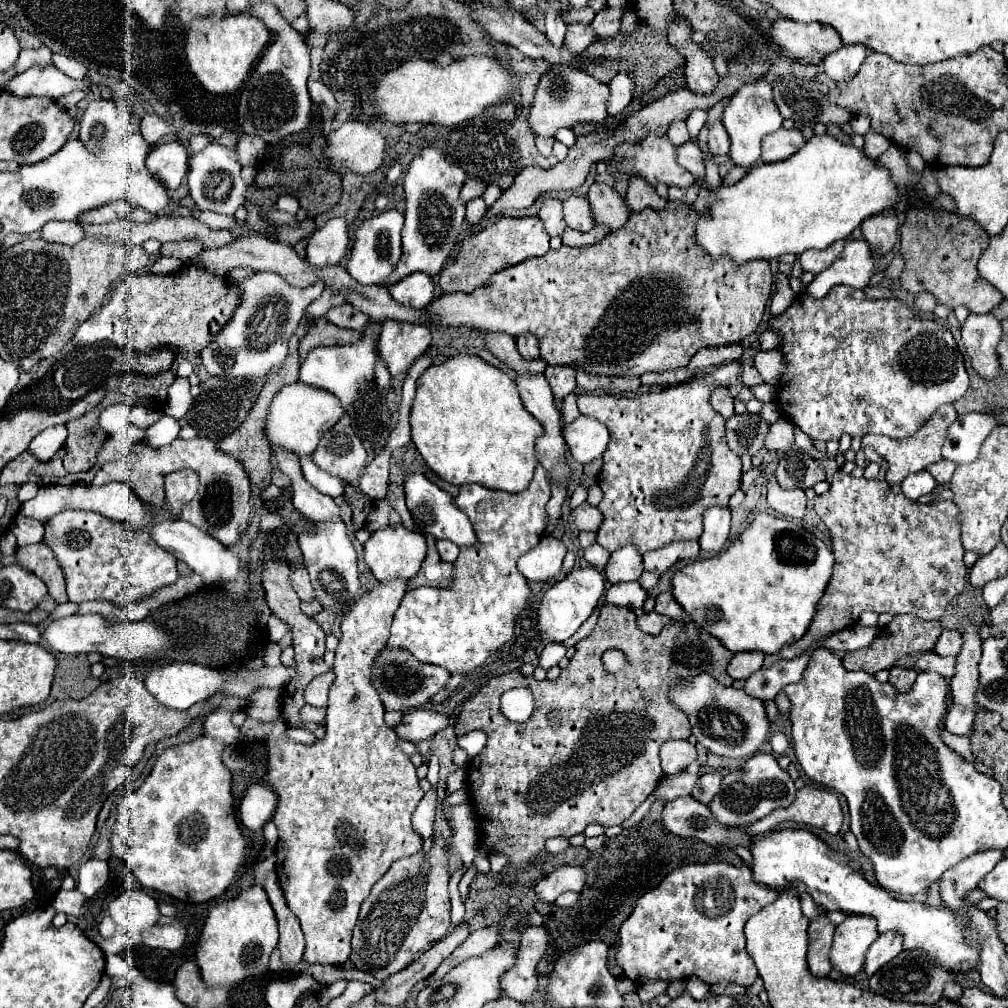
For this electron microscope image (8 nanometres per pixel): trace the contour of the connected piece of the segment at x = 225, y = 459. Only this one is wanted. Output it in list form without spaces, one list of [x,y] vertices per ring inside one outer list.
[[[176,438],[172,444],[162,446],[160,450],[152,450],[148,444],[142,444],[144,452],[138,452],[136,446],[132,448],[130,456],[120,460],[120,462],[106,462],[90,482],[92,486],[102,486],[114,480],[126,482],[128,486],[134,488],[134,492],[144,498],[146,504],[150,506],[164,506],[164,478],[182,468],[192,468],[200,476],[200,488],[196,498],[184,506],[180,512],[180,518],[194,524],[196,528],[208,532],[212,538],[222,542],[224,546],[234,546],[242,532],[250,524],[250,482],[248,476],[244,474],[242,464],[220,452],[216,448],[214,440],[208,438],[192,438],[192,440],[180,440]]]

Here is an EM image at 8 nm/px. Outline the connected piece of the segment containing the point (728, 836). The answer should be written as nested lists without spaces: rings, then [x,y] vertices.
[[[692,796],[666,802],[662,810],[662,828],[676,836],[696,836],[710,846],[734,848],[736,844],[742,844],[748,848],[752,842],[752,836],[716,822],[710,808],[696,802]]]

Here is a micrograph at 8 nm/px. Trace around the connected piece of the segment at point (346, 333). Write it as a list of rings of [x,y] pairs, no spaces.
[[[316,318],[310,324],[310,328],[304,334],[304,338],[300,340],[300,346],[298,346],[300,362],[316,346],[334,346],[334,344],[344,344],[344,342],[350,344],[350,342],[356,342],[356,338],[358,338],[358,334],[354,330],[338,328],[338,326],[330,324],[326,318]]]

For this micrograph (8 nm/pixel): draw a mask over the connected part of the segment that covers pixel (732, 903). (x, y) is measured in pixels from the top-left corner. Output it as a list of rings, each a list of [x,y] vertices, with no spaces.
[[[728,862],[712,864],[686,864],[672,870],[656,888],[644,892],[632,914],[620,926],[620,950],[616,962],[624,968],[624,974],[634,982],[646,980],[682,980],[698,976],[706,984],[732,982],[750,988],[758,978],[754,960],[746,952],[744,924],[746,920],[762,910],[766,904],[776,900],[776,890],[768,890],[752,880],[752,872],[746,864],[732,866]]]

